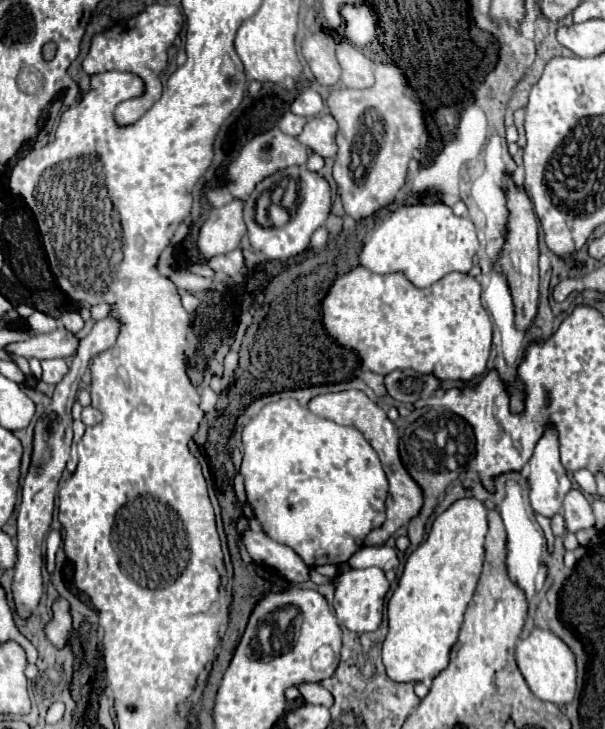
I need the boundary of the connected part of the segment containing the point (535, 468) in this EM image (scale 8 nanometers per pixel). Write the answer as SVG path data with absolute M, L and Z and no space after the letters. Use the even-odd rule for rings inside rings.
M548 428L544 438L536 444L534 456L526 466L526 480L530 484L530 504L536 514L552 518L560 512L572 484L560 461L556 430ZM540 454L540 458L538 458Z

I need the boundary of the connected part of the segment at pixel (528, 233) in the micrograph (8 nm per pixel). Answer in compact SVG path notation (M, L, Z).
M506 176L506 182L512 186L508 192L508 208L510 208L510 224L508 224L508 236L504 244L502 258L498 262L498 270L502 270L508 278L512 298L514 298L514 312L516 312L516 328L518 330L528 330L534 316L539 301L539 247L538 247L538 229L539 222L534 216L534 208L526 192L514 188L514 182L510 176Z

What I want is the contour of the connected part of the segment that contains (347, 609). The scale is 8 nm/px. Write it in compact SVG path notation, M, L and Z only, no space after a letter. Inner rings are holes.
M348 564L342 566L340 576L336 580L336 596L334 596L334 612L336 618L354 632L372 632L378 630L382 624L382 610L384 610L384 596L390 588L384 572L380 568L366 568L354 570Z

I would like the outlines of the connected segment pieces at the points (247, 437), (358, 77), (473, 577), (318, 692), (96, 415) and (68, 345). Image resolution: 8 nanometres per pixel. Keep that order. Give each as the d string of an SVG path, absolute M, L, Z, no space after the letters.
M286 398L264 406L258 416L246 424L242 444L244 460L240 472L244 476L248 506L262 524L264 532L272 540L294 548L294 552L308 566L316 568L322 564L336 566L348 562L348 558L362 548L368 532L384 524L388 480L376 450L356 428L320 418L308 408L300 406L296 400Z
M338 44L336 56L342 66L340 80L346 88L370 88L374 84L374 64L354 44Z
M464 498L434 520L428 540L408 556L398 588L388 602L388 636L382 660L390 680L400 684L432 680L448 666L448 654L458 640L464 610L482 572L486 532L484 504Z
M302 684L300 692L302 692L304 700L310 704L320 704L326 708L330 708L334 704L334 696L322 684Z
M88 406L88 408L82 410L82 422L84 422L86 426L94 426L94 424L98 424L100 420L102 420L102 414L100 414L96 408Z
M58 326L56 330L48 332L48 334L34 334L32 338L24 340L24 342L16 342L6 346L6 352L14 352L18 356L24 358L38 358L38 360L46 360L46 358L68 358L76 352L76 344L80 340L68 332L64 326Z

